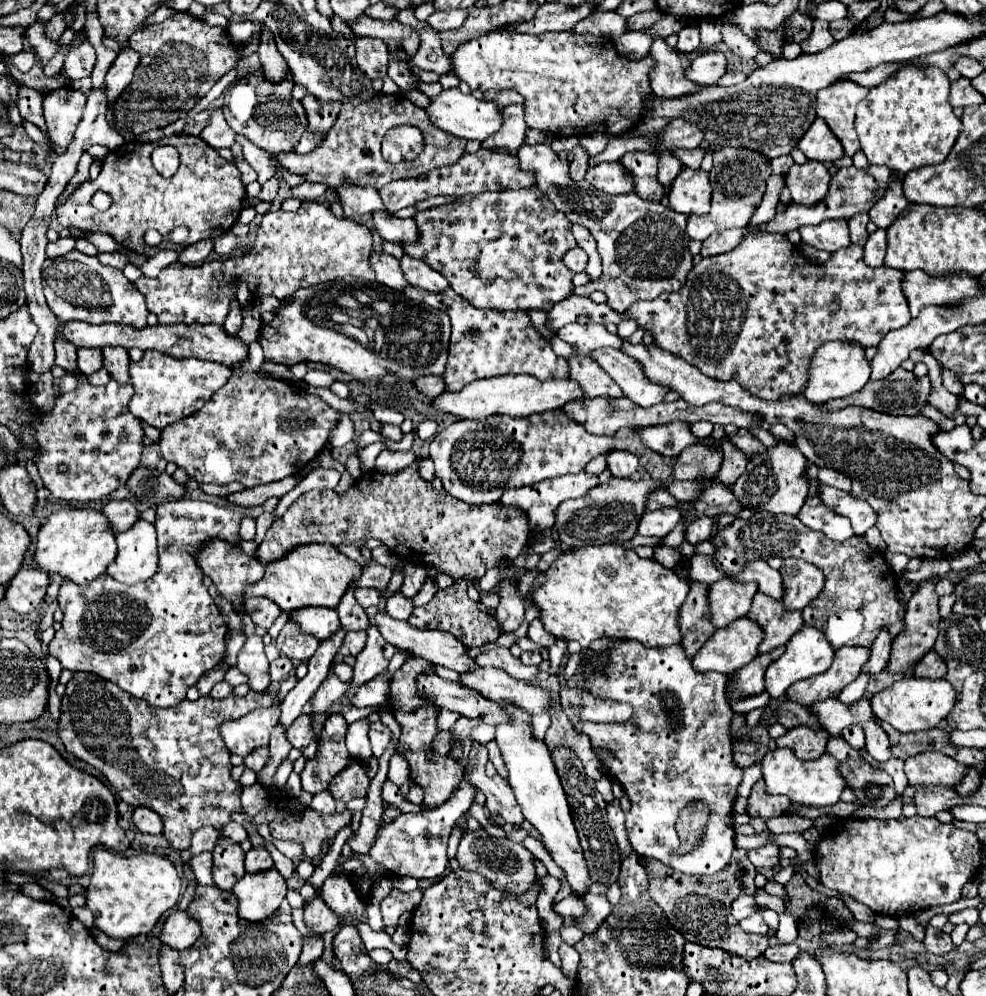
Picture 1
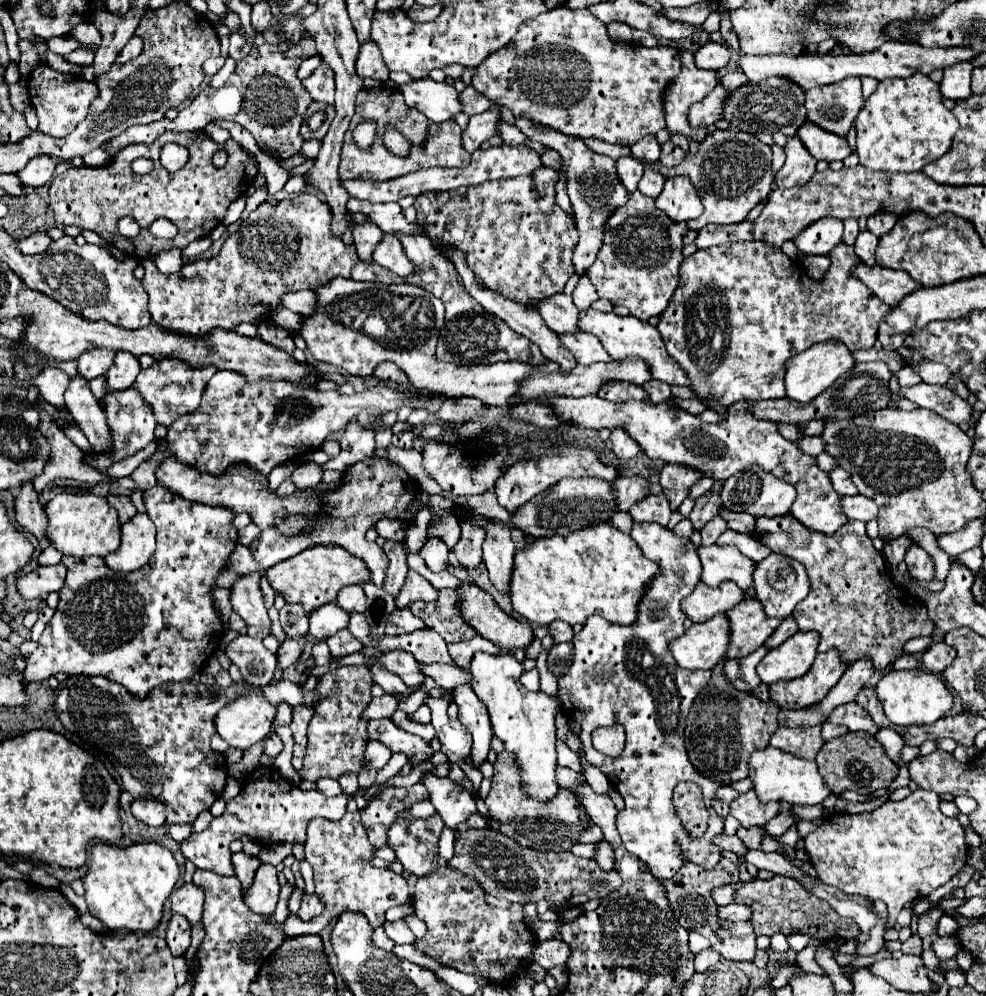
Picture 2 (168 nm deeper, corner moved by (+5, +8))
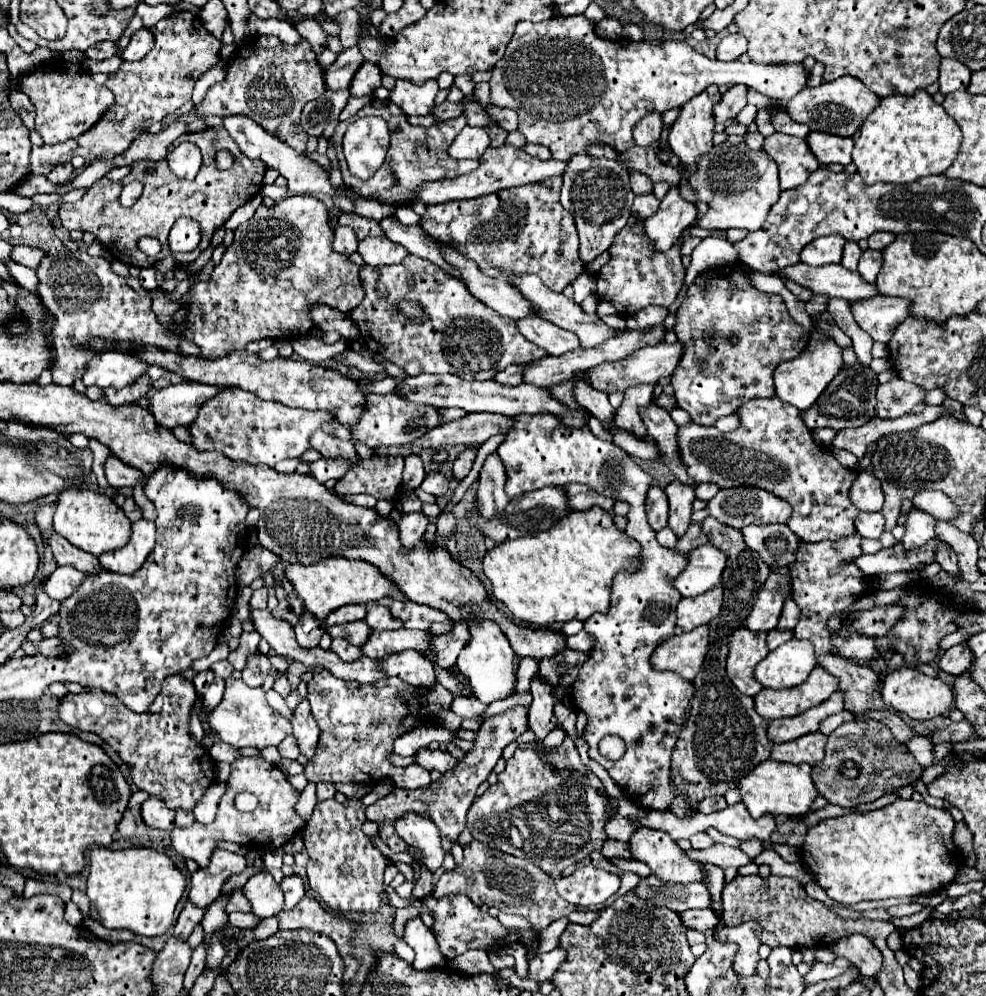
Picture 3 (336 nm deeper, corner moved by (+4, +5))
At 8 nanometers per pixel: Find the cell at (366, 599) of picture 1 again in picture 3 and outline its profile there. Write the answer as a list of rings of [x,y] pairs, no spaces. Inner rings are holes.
[[[349,604],[349,606],[341,606],[339,610],[333,610],[333,614],[329,614],[329,618],[325,618],[325,624],[337,626],[337,624],[347,624],[347,622],[357,622],[363,618],[365,618],[365,606]]]

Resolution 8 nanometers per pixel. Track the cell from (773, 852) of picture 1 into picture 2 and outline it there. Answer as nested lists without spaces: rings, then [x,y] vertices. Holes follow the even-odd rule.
[[[724,833],[724,835],[718,835],[718,839],[714,843],[732,851],[732,853],[736,853],[736,855],[742,855],[742,857],[748,853],[748,847],[738,839],[738,835],[726,835]]]

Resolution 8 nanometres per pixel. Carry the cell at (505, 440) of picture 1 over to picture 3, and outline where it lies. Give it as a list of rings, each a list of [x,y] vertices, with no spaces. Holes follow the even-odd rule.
[[[435,470],[431,474],[425,476],[421,488],[433,496],[443,496],[447,492],[447,486],[449,486],[449,478],[445,476],[445,472],[441,470]]]

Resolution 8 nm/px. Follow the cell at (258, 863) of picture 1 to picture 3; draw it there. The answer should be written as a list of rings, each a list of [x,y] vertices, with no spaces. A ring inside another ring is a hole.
[[[233,890],[233,892],[231,892],[231,900],[229,900],[225,912],[227,912],[227,914],[231,914],[231,912],[251,912],[251,906],[249,906],[249,902],[245,900],[245,896],[243,896],[241,890]]]

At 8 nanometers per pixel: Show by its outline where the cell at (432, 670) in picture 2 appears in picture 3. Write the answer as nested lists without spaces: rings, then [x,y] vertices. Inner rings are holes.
[[[417,650],[387,654],[377,666],[385,666],[385,676],[397,676],[411,686],[429,686],[435,682],[435,670]]]

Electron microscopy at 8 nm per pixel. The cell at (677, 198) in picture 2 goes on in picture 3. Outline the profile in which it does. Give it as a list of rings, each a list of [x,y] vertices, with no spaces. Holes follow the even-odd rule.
[[[669,188],[655,216],[643,222],[645,236],[653,242],[655,252],[667,252],[697,218],[695,206],[689,206],[679,194],[679,188]]]

